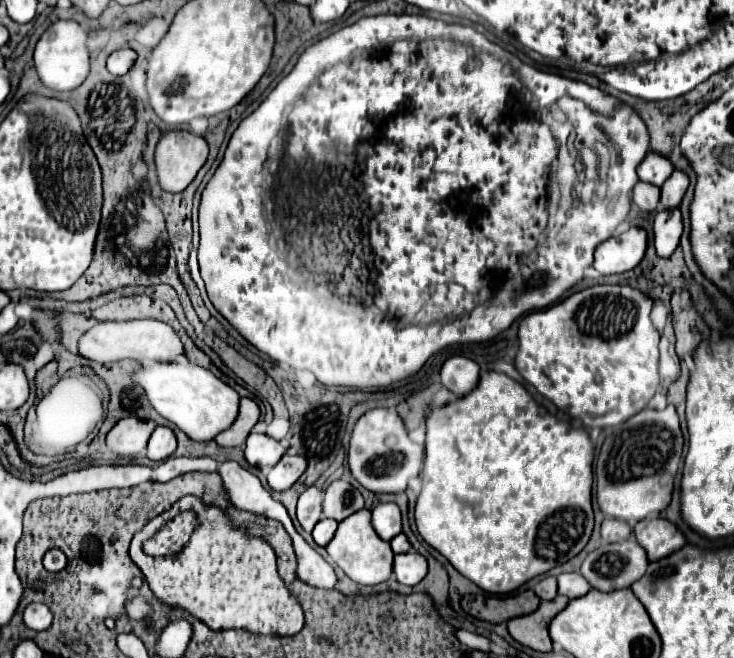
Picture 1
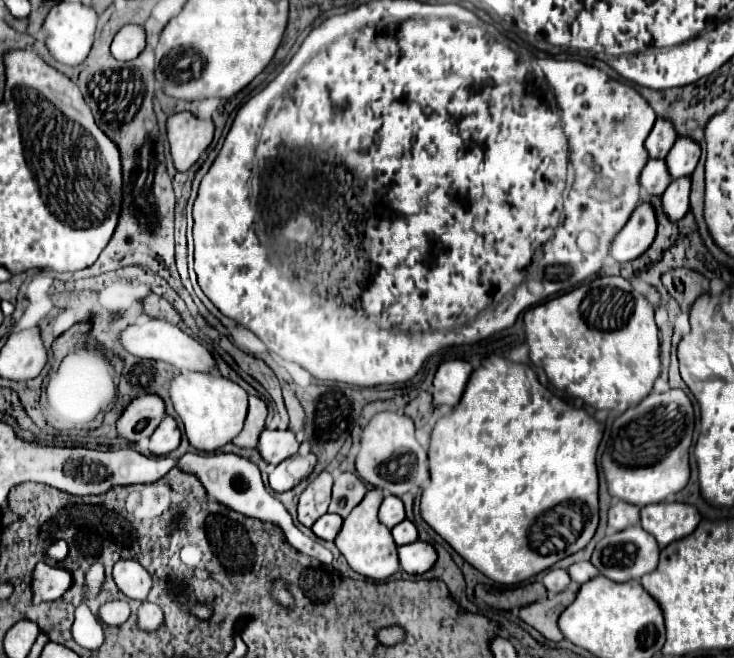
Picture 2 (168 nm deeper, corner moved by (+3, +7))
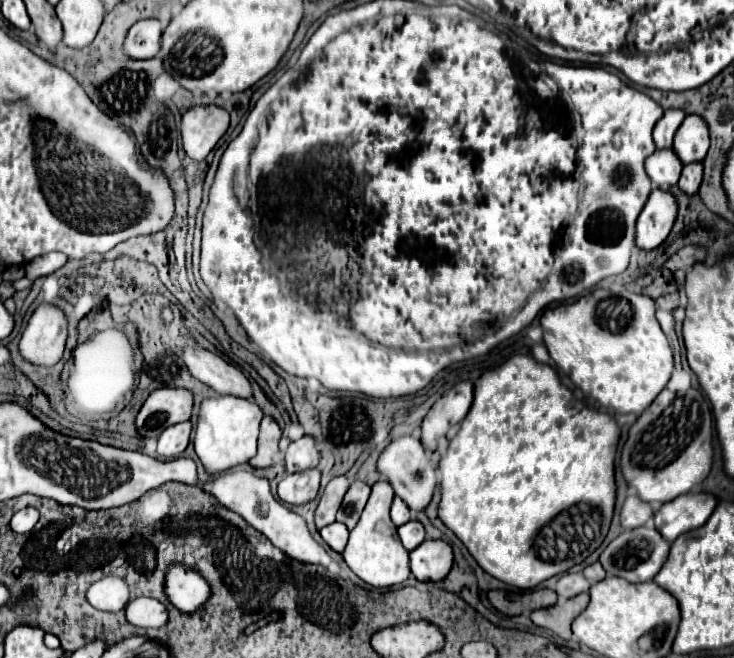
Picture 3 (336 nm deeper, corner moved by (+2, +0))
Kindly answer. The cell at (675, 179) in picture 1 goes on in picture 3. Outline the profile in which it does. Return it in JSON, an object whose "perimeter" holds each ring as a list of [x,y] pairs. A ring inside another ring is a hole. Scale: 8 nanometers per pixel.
{"perimeter":[[[686,116],[674,136],[674,150],[682,164],[704,160],[708,144],[710,136],[702,116]]]}

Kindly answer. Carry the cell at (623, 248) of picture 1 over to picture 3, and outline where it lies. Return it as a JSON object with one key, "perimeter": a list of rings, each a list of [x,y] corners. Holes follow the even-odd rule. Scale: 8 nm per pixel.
{"perimeter":[[[654,188],[636,224],[636,246],[642,250],[658,248],[672,230],[678,216],[678,202],[670,190]]]}

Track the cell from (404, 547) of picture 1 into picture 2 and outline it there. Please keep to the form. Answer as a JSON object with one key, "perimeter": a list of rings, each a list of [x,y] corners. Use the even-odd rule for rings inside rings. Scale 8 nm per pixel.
{"perimeter":[[[401,521],[399,525],[395,525],[393,529],[391,529],[391,535],[393,535],[393,539],[395,539],[395,543],[397,545],[409,545],[409,543],[413,543],[413,541],[417,541],[417,529],[415,529],[415,525],[411,523],[411,521]]]}

